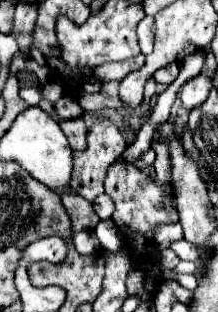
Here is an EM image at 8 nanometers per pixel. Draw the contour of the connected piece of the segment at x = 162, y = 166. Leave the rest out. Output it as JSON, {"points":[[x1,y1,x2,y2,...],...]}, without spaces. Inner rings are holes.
{"points":[[155,146,155,162,153,162,153,168,155,168,155,174,157,174,157,182,161,186,165,186,165,190,169,190,167,186,167,170,169,170,169,162,167,162,167,146]]}

